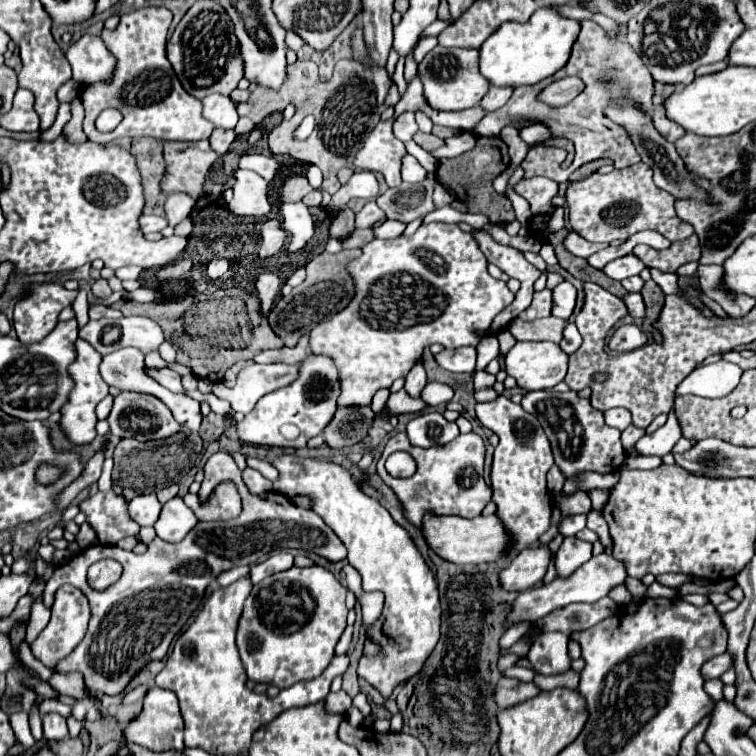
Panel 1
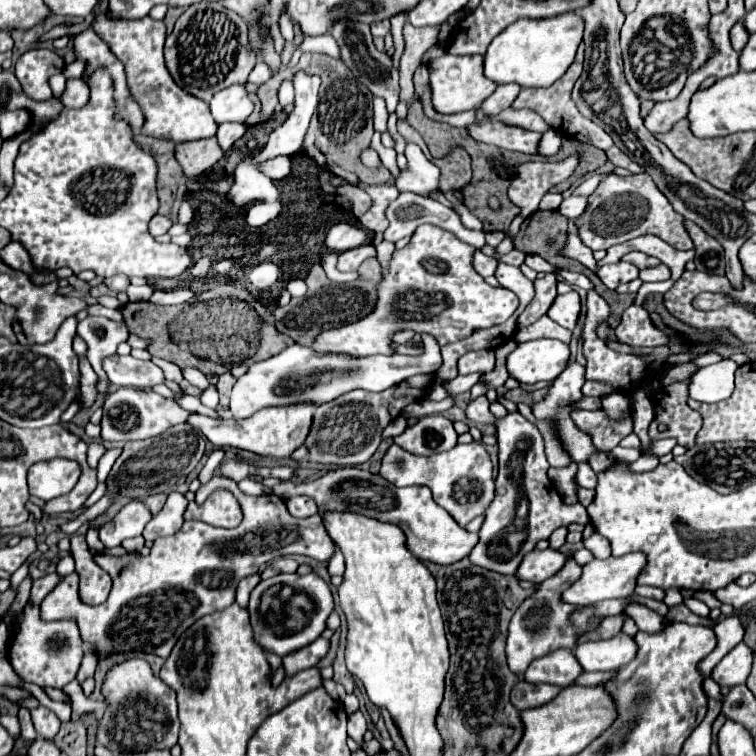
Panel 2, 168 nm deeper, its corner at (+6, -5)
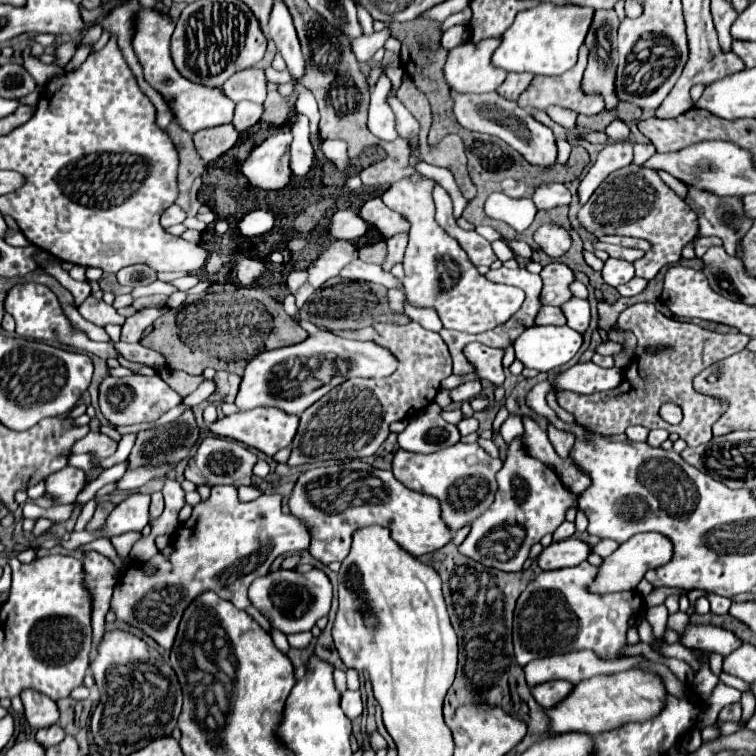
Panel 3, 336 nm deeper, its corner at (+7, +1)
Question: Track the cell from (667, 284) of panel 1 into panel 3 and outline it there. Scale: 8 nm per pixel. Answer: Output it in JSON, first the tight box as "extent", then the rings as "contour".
{"extent":[578,164,698,280],"contour":[[[630,164],[612,172],[590,196],[590,200],[578,212],[578,220],[596,238],[603,235],[642,236],[652,244],[652,250],[644,258],[634,262],[636,276],[652,280],[666,264],[676,264],[684,244],[698,234],[696,212],[678,198],[658,176],[656,170]]]}

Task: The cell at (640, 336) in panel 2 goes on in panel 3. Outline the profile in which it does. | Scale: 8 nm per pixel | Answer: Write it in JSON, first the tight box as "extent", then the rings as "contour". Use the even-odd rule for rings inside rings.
{"extent":[556,302,750,446],"contour":[[[640,302],[626,308],[616,326],[620,330],[628,330],[638,338],[636,352],[622,372],[622,382],[606,392],[596,394],[576,394],[568,390],[556,392],[556,402],[560,408],[570,412],[574,420],[582,426],[588,426],[592,432],[600,432],[604,436],[622,434],[628,426],[640,424],[646,428],[664,428],[668,432],[676,432],[688,446],[700,446],[712,440],[712,424],[726,412],[728,404],[714,396],[704,396],[694,390],[692,378],[730,354],[736,354],[746,348],[750,336],[744,334],[718,334],[714,330],[706,330],[692,322],[678,322],[666,318],[662,312],[654,308],[650,302]],[[650,346],[664,346],[654,352],[648,352]],[[664,402],[676,402],[684,410],[684,420],[676,426],[664,422],[658,414]]]}

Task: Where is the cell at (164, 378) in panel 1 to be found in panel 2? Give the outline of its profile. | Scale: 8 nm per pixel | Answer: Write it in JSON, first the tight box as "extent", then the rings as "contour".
{"extent":[103,354,165,388],"contour":[[[113,354],[105,358],[103,368],[115,386],[133,386],[133,388],[153,388],[165,384],[165,376],[159,366],[149,360],[137,360],[133,356]]]}

